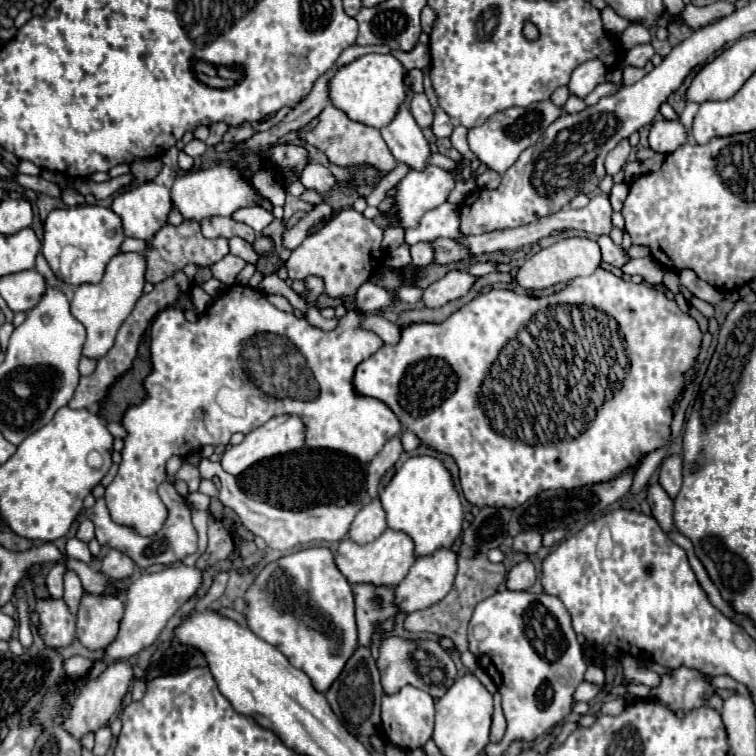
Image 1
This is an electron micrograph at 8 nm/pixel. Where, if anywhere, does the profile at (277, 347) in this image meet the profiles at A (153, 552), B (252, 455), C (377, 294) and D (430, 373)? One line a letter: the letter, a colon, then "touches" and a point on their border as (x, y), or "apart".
A: touches (130, 527)
B: touches (283, 414)
C: touches (359, 309)
D: touches (375, 397)

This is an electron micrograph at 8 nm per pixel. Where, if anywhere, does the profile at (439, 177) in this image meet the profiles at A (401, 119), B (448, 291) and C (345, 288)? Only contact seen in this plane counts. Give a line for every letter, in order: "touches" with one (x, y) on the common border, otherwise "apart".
A: touches (419, 168)
B: apart
C: touches (378, 224)

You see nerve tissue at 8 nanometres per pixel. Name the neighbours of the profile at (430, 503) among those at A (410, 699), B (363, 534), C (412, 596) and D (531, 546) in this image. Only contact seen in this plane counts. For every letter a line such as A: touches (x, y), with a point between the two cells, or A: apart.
A: apart
B: touches (384, 510)
C: touches (435, 550)
D: apart

